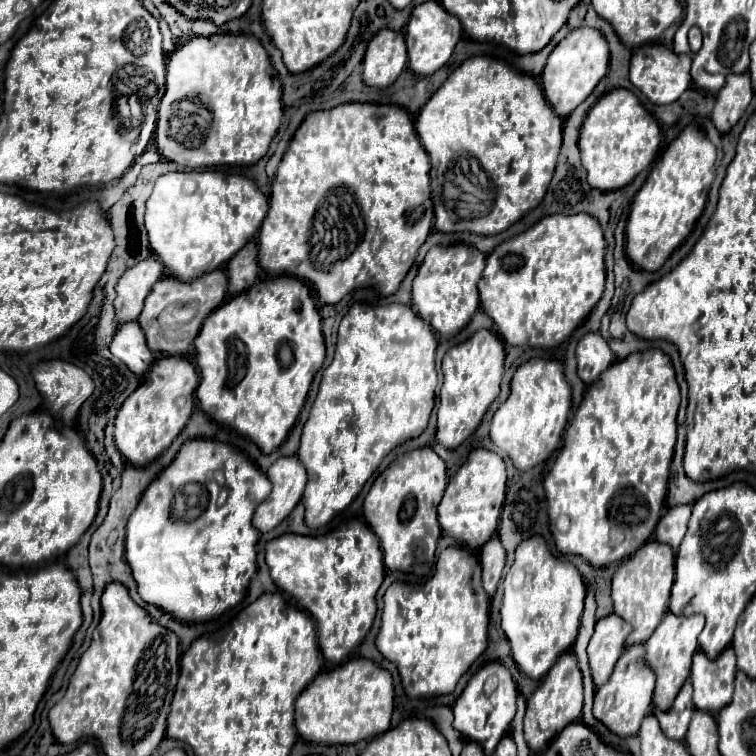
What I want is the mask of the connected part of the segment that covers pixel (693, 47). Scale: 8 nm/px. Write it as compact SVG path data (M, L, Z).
M693 26L688 33L688 41L690 50L693 53L697 53L702 47L703 36L700 29L697 26Z

